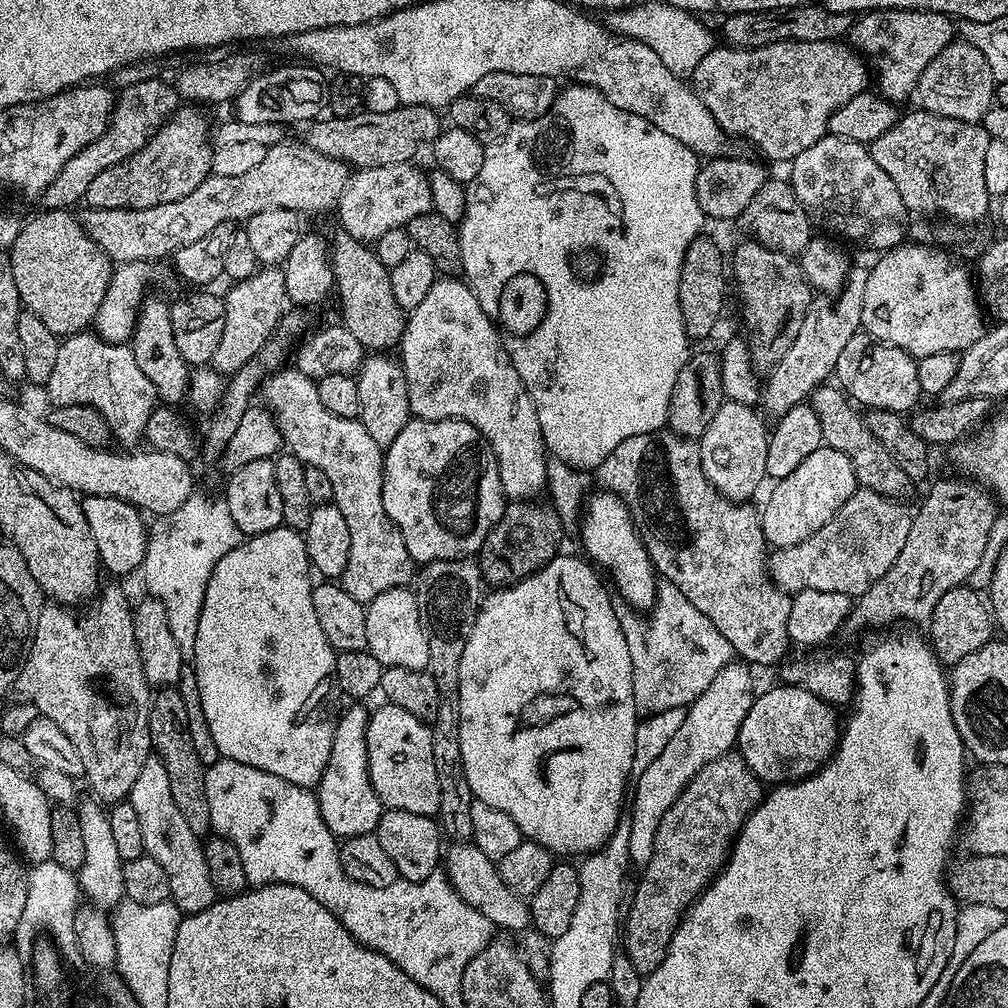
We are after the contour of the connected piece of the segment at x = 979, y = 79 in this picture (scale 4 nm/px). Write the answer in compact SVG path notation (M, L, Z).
M956 38L932 59L926 70L922 70L915 95L920 96L919 107L923 111L975 124L983 121L986 110L992 107L997 83L982 50L967 39Z

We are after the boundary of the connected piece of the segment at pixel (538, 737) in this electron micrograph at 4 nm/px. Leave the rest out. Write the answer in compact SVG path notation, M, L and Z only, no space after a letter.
M557 554L533 576L516 584L497 587L488 592L489 596L487 593L483 597L480 613L476 615L476 625L474 630L470 630L470 638L466 638L466 650L462 650L462 666L458 666L460 741L466 782L475 799L486 802L486 806L494 806L494 810L502 810L502 814L510 814L510 818L518 822L518 830L524 840L532 840L560 858L580 858L589 852L597 852L610 834L614 834L622 818L620 807L623 804L625 807L624 791L627 793L630 788L638 713L632 693L630 651L623 636L618 608L612 605L604 589L605 581L601 573L587 559L564 555Z

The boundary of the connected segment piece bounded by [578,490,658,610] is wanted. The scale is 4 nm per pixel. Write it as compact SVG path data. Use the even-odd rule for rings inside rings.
M596 490L587 497L579 517L580 540L584 543L587 559L593 565L599 566L606 573L607 579L616 583L620 596L629 600L631 607L636 610L648 610L656 600L658 573L652 567L652 559L648 557L641 533L636 533L632 525L633 513L620 497L607 490Z

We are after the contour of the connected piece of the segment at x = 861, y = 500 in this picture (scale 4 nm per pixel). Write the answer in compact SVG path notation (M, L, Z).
M860 486L810 538L789 548L777 548L767 557L768 575L772 583L785 594L795 594L802 590L830 590L834 594L846 594L858 598L890 566L894 558L902 554L902 546L910 535L913 513L899 499L890 495L872 492Z

